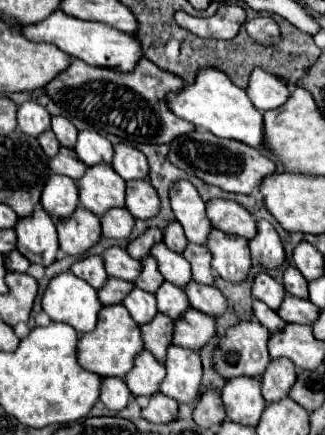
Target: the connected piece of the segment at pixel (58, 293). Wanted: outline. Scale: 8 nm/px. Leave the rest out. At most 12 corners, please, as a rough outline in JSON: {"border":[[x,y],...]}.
{"border":[[71,272],[55,276],[43,310],[79,334],[95,330],[97,290]]}

